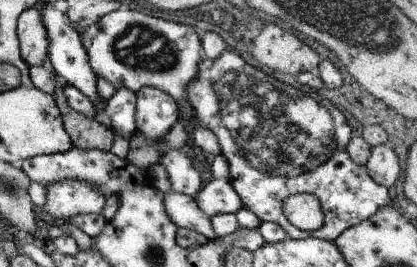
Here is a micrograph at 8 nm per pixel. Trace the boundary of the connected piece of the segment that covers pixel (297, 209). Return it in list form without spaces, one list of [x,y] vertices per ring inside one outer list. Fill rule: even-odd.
[[[297,193],[283,199],[282,211],[291,226],[312,233],[323,224],[323,213],[315,195]]]

